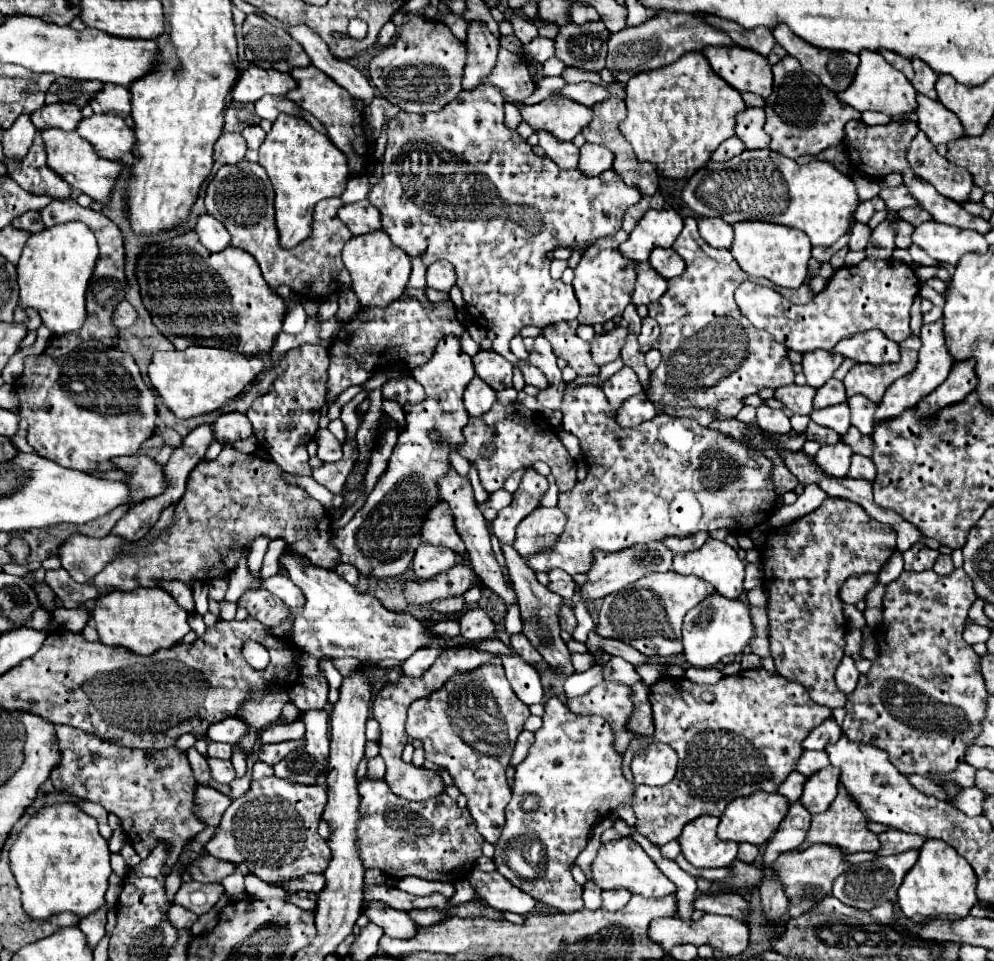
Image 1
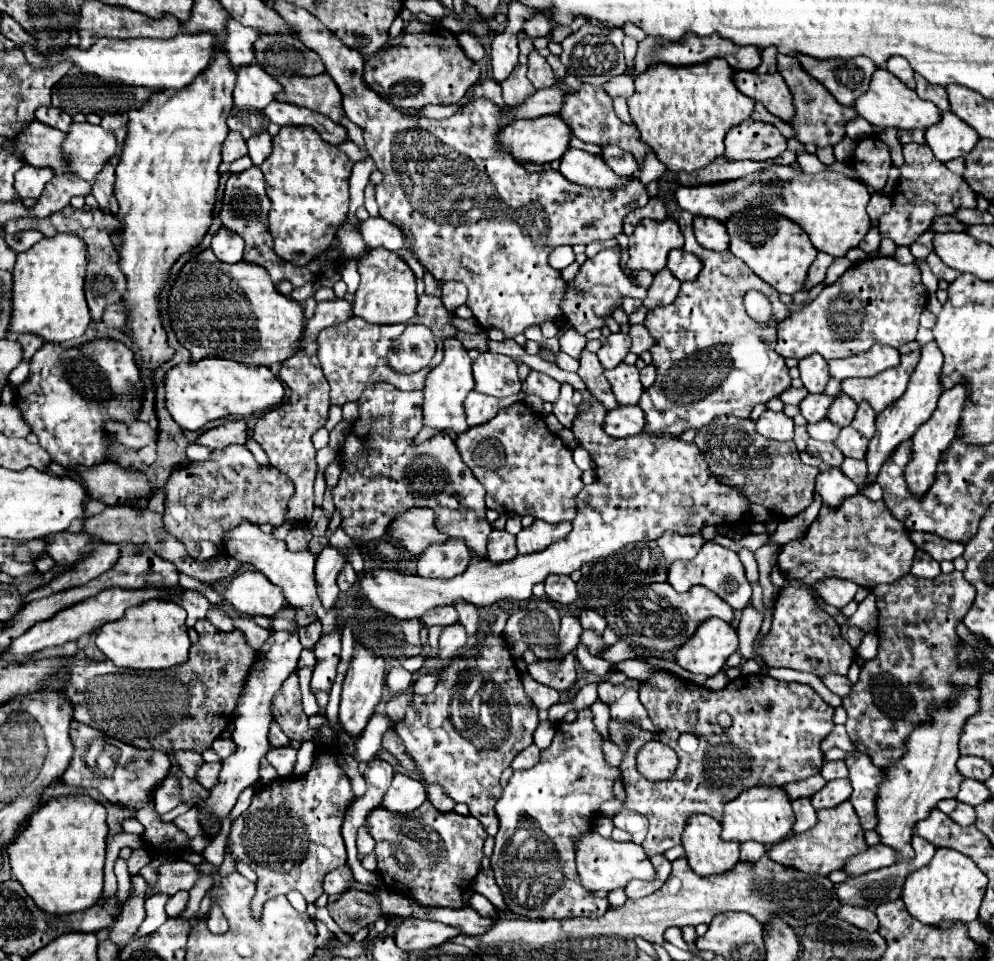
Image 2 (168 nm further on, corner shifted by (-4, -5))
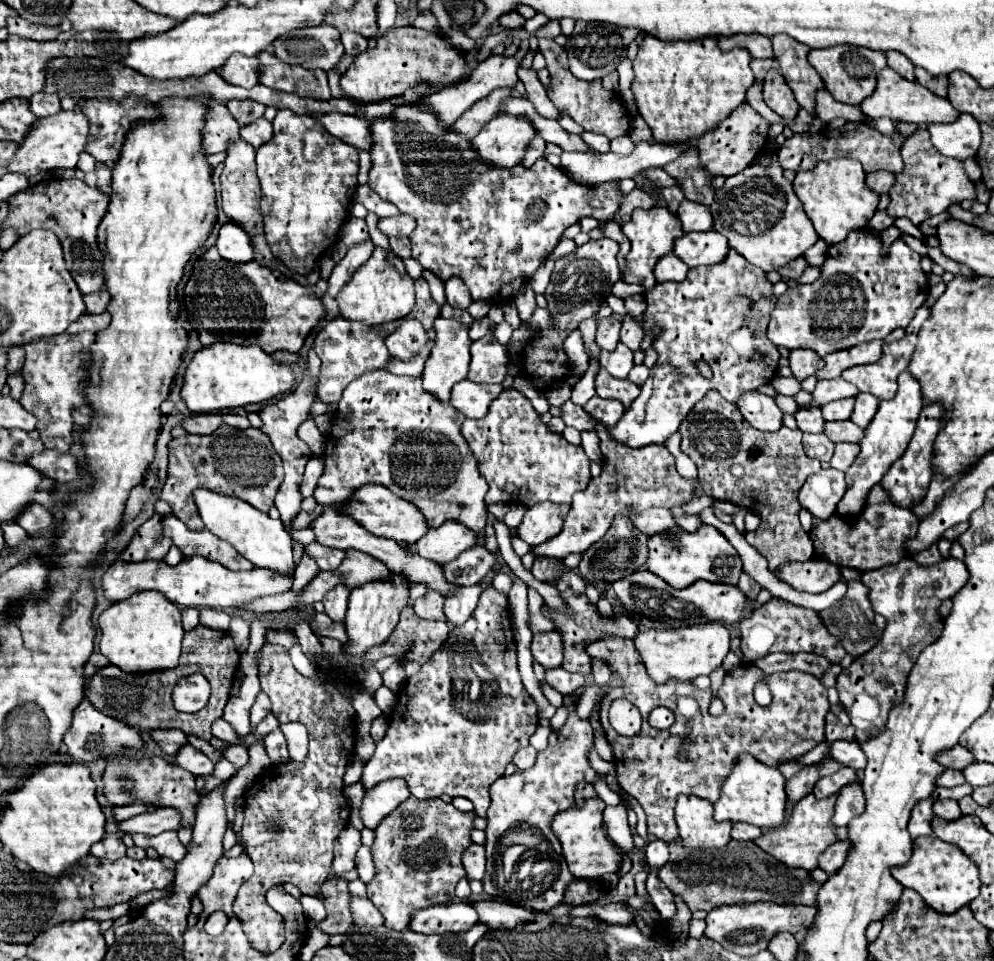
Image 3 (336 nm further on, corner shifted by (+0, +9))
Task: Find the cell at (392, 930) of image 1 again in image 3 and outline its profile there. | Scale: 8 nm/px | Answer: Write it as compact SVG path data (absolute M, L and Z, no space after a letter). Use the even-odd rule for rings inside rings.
M454 902L436 908L416 912L410 922L414 932L422 934L446 934L446 932L468 932L478 922L478 912L472 902Z

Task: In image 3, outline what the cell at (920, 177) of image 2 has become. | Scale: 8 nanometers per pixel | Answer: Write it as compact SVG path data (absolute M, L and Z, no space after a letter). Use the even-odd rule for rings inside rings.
M918 130L914 136L910 136L902 146L902 158L904 158L904 170L896 174L896 184L890 190L890 216L904 216L912 220L916 226L920 226L926 218L940 214L948 210L954 204L960 204L966 198L976 198L976 190L972 180L966 176L964 164L960 160L952 160L948 156L940 156L936 148L932 148L928 130Z

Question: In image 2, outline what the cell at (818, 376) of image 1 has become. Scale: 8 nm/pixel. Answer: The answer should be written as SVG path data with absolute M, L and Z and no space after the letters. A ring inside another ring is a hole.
M810 354L808 358L802 358L798 364L800 378L804 382L804 388L808 392L824 392L830 374L828 374L828 364L820 354Z

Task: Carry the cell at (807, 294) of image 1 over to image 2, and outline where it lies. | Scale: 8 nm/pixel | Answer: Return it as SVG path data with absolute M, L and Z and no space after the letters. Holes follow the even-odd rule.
M682 212L678 218L678 224L686 238L684 250L694 252L696 256L700 256L700 250L702 250L704 270L700 272L700 278L692 282L684 282L680 286L678 298L672 304L648 310L648 316L644 320L646 328L656 338L656 344L650 348L652 362L656 366L656 382L644 390L638 404L646 412L644 432L662 432L664 436L680 436L688 428L708 426L712 424L712 418L722 416L722 414L732 414L736 418L748 418L756 404L766 404L770 398L780 396L784 390L790 388L790 382L792 382L788 374L788 366L784 364L784 358L770 348L770 346L776 346L776 328L772 328L770 324L760 326L752 318L748 318L742 306L742 298L752 288L764 292L772 302L774 320L786 318L790 310L786 308L786 304L780 302L778 298L780 294L772 290L772 286L768 286L760 276L752 274L752 270L748 270L748 266L744 266L744 262L740 262L736 256L732 256L730 252L724 252L724 254L708 252L700 244L696 244L692 220L694 216L688 212ZM722 312L736 314L736 318L732 316L726 318L722 316Z

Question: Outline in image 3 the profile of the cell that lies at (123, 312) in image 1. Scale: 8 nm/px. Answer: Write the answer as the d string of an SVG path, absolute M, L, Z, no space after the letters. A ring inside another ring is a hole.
M106 290L84 294L84 304L86 304L88 314L102 314L106 310L108 302L110 302L110 294Z

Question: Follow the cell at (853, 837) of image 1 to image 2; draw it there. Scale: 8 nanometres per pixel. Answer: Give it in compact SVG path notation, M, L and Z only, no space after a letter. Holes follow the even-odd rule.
M846 800L836 808L828 808L828 810L820 810L818 812L818 822L814 828L802 832L802 834L794 834L784 838L782 842L774 844L768 850L768 856L784 866L792 866L798 868L802 872L812 872L812 874L830 874L832 870L840 870L844 866L844 862L848 858L852 858L852 854L862 854L864 850L868 850L868 844L864 840L864 832L862 826L858 822L858 816L852 808L852 804Z

